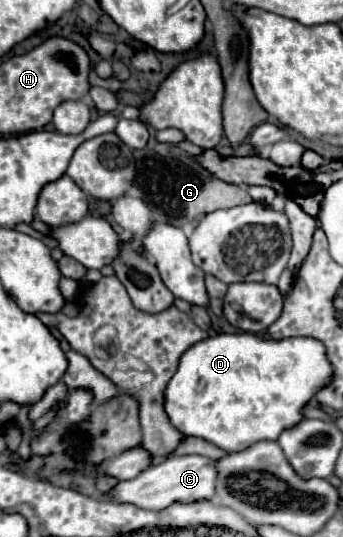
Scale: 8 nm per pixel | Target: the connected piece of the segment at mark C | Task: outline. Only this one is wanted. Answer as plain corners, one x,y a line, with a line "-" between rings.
184,455
184,457
170,457
160,465
152,465
134,479
118,481
116,487
112,487
104,497
118,503
134,503
142,509
160,511
170,503
174,503
176,499
182,503
212,499
214,485
216,485
216,461
202,455

